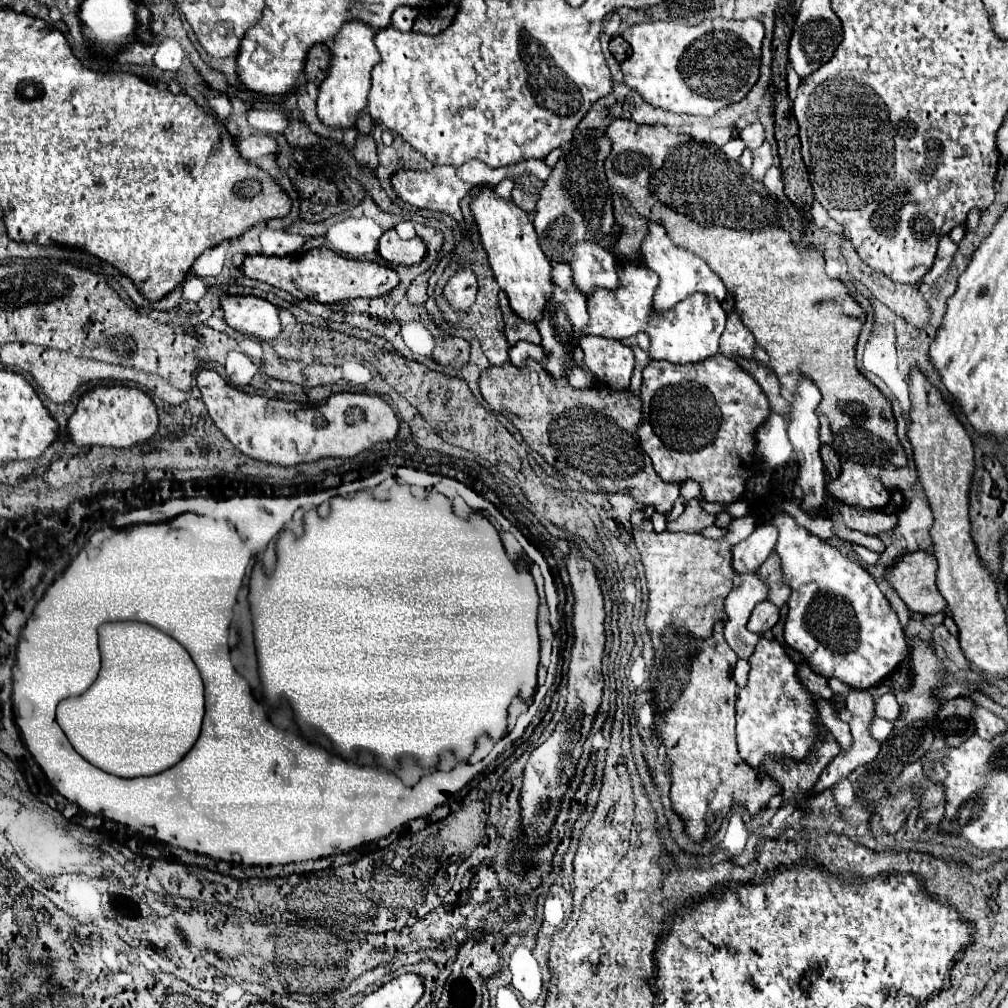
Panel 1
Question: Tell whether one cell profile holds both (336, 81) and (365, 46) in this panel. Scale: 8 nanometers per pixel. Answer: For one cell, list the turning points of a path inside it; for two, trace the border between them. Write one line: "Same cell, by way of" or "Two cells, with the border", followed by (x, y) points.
Same cell, by way of (355, 66)

